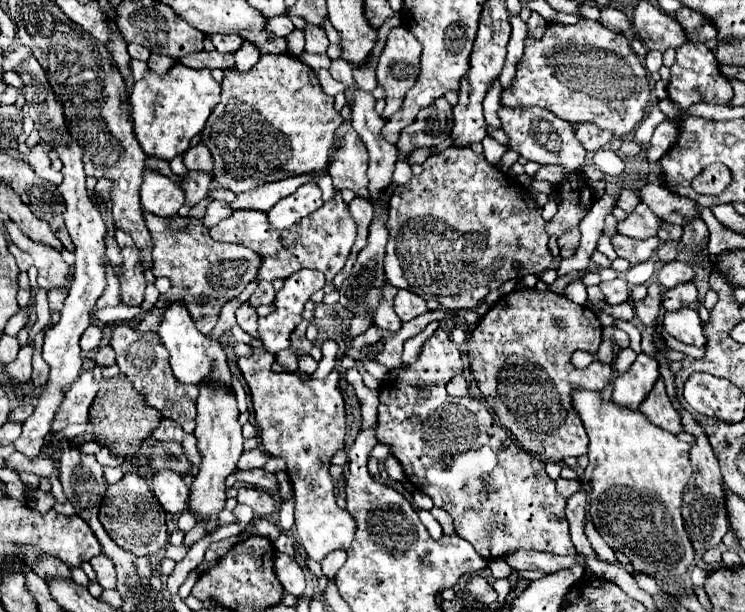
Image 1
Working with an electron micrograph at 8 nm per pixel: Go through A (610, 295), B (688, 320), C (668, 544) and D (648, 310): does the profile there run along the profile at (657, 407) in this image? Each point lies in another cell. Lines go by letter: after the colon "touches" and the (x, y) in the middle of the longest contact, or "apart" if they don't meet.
A: apart
B: apart
C: touches (654, 423)
D: apart

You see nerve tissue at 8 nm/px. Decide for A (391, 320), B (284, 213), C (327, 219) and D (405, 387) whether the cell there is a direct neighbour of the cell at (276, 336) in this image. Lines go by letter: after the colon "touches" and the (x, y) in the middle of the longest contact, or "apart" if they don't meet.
A: apart
B: apart
C: touches (309, 268)
D: apart

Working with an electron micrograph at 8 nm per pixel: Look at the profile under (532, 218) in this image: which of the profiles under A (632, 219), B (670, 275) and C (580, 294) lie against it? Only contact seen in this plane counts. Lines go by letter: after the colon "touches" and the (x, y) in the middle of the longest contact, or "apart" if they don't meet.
A: apart
B: apart
C: apart

